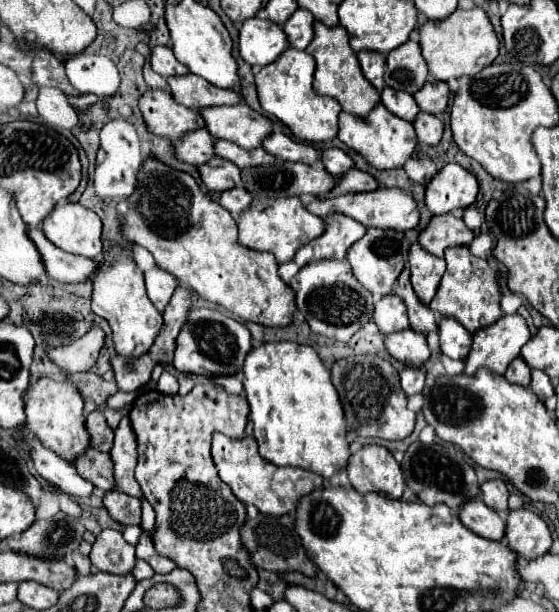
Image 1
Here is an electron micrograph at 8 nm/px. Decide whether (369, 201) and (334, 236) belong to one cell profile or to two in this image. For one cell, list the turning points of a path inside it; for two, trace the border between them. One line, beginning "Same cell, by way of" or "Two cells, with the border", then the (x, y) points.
Two cells, with the border (324, 219), (331, 215), (331, 213), (342, 213), (350, 216), (350, 218), (354, 218), (354, 220), (358, 220), (367, 229)

